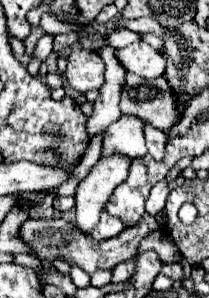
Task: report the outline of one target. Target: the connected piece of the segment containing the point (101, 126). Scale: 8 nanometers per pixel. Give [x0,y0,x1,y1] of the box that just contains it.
[86,46,126,140]

